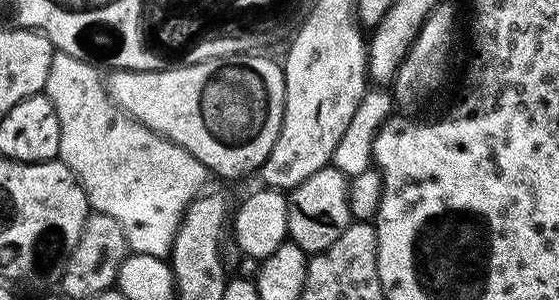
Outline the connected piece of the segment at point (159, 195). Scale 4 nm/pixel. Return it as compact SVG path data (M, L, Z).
M58 52L53 56L43 93L51 99L60 121L58 156L77 174L90 206L98 213L111 215L111 219L121 224L132 252L168 258L186 207L206 188L205 180L210 179L211 173L195 155L172 142L157 141L159 143L155 144L151 139L137 139L138 124L128 115L120 113L99 73L100 70L87 60L77 60Z

